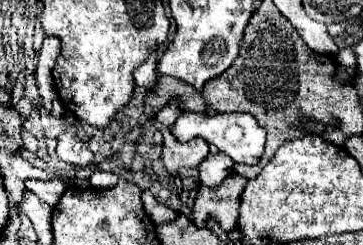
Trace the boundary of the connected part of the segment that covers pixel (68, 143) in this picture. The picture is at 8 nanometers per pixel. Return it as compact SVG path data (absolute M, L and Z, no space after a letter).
M65 131L61 139L61 145L57 145L59 159L77 167L85 167L93 161L93 153L87 149L87 145L83 145L83 141L73 131Z

